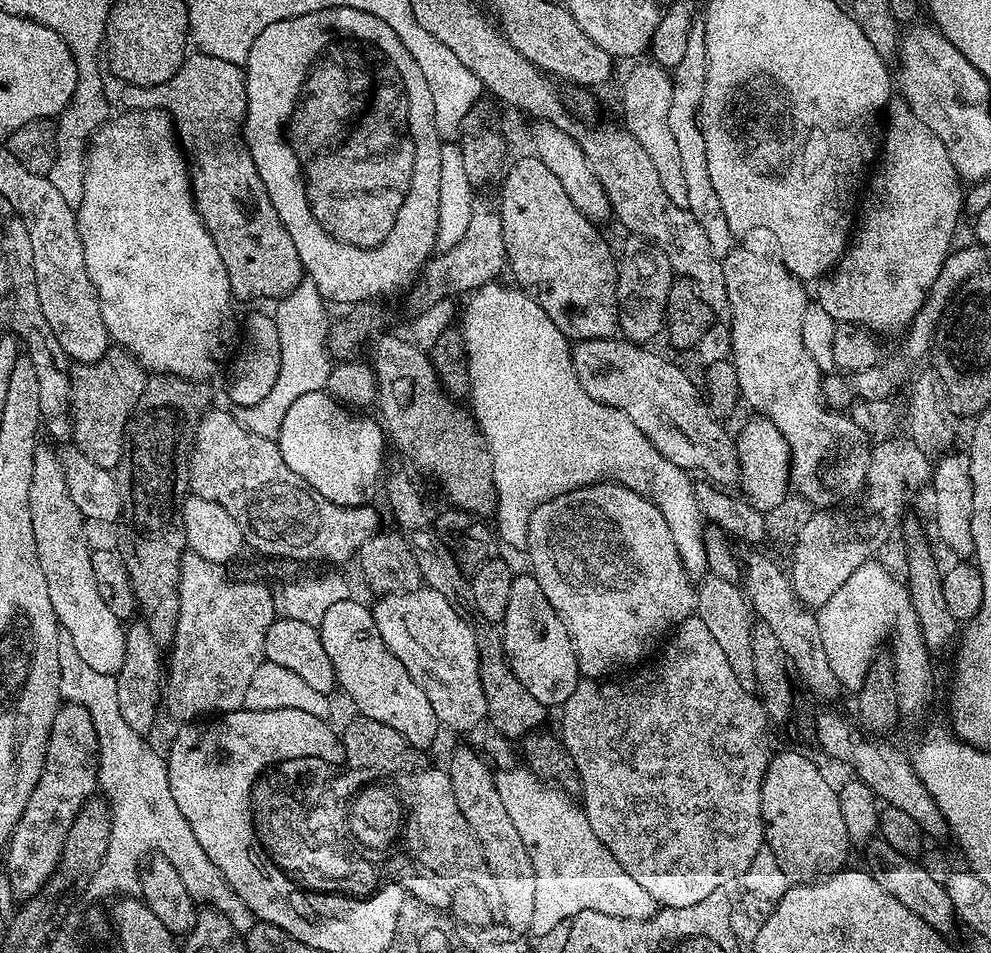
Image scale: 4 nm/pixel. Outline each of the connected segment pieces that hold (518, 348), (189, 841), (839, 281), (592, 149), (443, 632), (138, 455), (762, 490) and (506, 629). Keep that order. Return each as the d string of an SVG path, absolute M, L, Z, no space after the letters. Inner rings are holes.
M493 282L477 288L467 297L462 323L472 383L470 411L484 433L494 466L494 528L499 539L503 543L505 540L512 548L519 544L521 547L522 542L528 539L530 514L534 514L542 502L550 502L562 494L605 480L624 484L658 506L662 518L666 518L666 526L670 526L674 546L678 546L682 566L689 576L703 578L709 575L704 545L706 521L700 512L700 503L696 501L693 477L658 454L650 438L646 438L622 410L603 405L582 390L572 365L568 337L554 326L554 322L550 322L550 314L546 314L532 296L519 287L511 287L507 288L504 282Z
M67 634L58 638L58 674L61 697L69 704L80 704L90 710L90 722L94 722L94 734L98 736L100 769L96 779L112 815L110 846L106 846L100 876L117 884L124 891L121 893L136 898L140 895L140 870L146 857L149 854L164 856L166 862L178 870L193 900L222 914L236 932L248 933L257 924L256 917L246 902L234 894L226 878L222 878L218 866L206 858L206 850L202 850L198 838L194 838L194 830L190 830L186 818L182 818L178 802L174 802L174 794L170 794L165 757L161 753L159 756L141 733L132 732L130 726L126 726L122 709L118 707L116 677L93 670L78 655L78 650L74 650L74 642Z
M899 94L893 95L886 105L886 131L882 136L882 155L878 164L881 168L875 169L876 177L874 172L867 181L850 247L835 268L819 281L818 303L838 322L860 324L877 334L900 334L907 329L914 314L918 314L930 286L934 286L934 278L938 278L938 270L942 270L949 252L953 251L952 235L956 232L956 219L962 216L964 192L954 162L950 162L950 154L946 154L946 146L942 146L938 134L910 110Z
M596 124L593 128L584 128L580 133L576 132L574 137L581 146L582 154L586 156L586 162L605 188L612 208L611 215L616 220L620 219L622 227L632 231L629 233L657 244L666 258L670 258L673 273L689 280L702 302L706 302L713 313L727 313L728 295L723 263L710 250L710 242L706 239L702 226L698 226L687 208L670 202L649 155L646 150L642 150L642 146L638 146L638 138L634 138L634 134L630 134L627 128L615 128L612 124Z
M427 586L396 596L382 596L375 602L371 605L372 617L382 642L406 666L406 674L422 686L422 694L426 694L441 725L456 732L468 732L480 723L483 725L488 711L478 672L478 645L474 642L474 630L454 614L454 606L438 590Z
M163 374L149 375L128 420L124 431L122 458L114 470L118 494L122 498L122 524L128 527L121 534L118 547L126 562L126 570L130 574L130 582L136 595L136 607L142 617L142 623L150 630L150 638L154 638L154 642L161 646L171 645L178 626L180 563L188 548L180 512L184 509L184 497L190 492L188 458L192 455L192 442L196 438L200 420L213 403L212 392L208 386L199 380Z
M761 416L751 418L752 420L746 423L740 434L738 432L736 436L736 449L738 450L740 466L739 487L748 504L754 506L759 512L767 514L780 506L789 493L791 481L791 452L789 450L789 444L772 422Z
M513 575L510 606L506 606L502 635L508 664L518 682L522 682L522 686L526 686L526 690L545 706L563 706L581 682L580 667L566 626L562 626L550 602L546 602L546 594L542 594L542 586L538 586L535 576Z

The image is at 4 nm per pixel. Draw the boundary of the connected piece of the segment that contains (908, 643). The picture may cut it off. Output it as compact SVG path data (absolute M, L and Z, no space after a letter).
M871 560L864 563L834 592L829 602L817 611L818 628L821 631L822 646L825 647L826 658L833 667L834 676L838 678L843 689L850 692L859 691L864 684L865 676L873 664L880 644L887 638L890 640L893 661L896 698L898 700L901 717L914 715L920 700L929 692L932 686L932 659L931 653L922 638L921 627L918 626L918 618L910 602L907 585L900 579L896 580L882 565Z

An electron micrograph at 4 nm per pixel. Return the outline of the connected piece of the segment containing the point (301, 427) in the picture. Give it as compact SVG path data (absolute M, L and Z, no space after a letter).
M327 391L314 394L302 394L294 406L290 406L282 421L282 430L276 437L276 445L280 447L282 462L298 474L298 478L306 478L322 498L330 498L343 508L362 508L369 503L372 495L377 495L378 485L382 480L380 467L384 464L384 444L386 448L386 433L379 423L367 420L367 415L357 414L353 409L333 400Z

